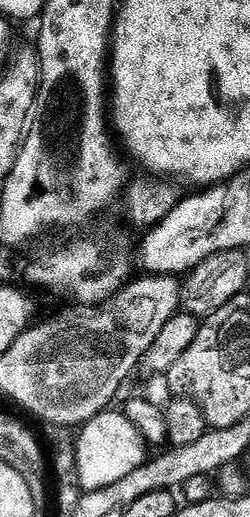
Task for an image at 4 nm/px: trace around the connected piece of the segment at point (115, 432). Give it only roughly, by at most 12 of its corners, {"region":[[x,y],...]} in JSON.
{"region":[[124,411],[99,413],[76,433],[86,493],[147,461],[146,437]]}

